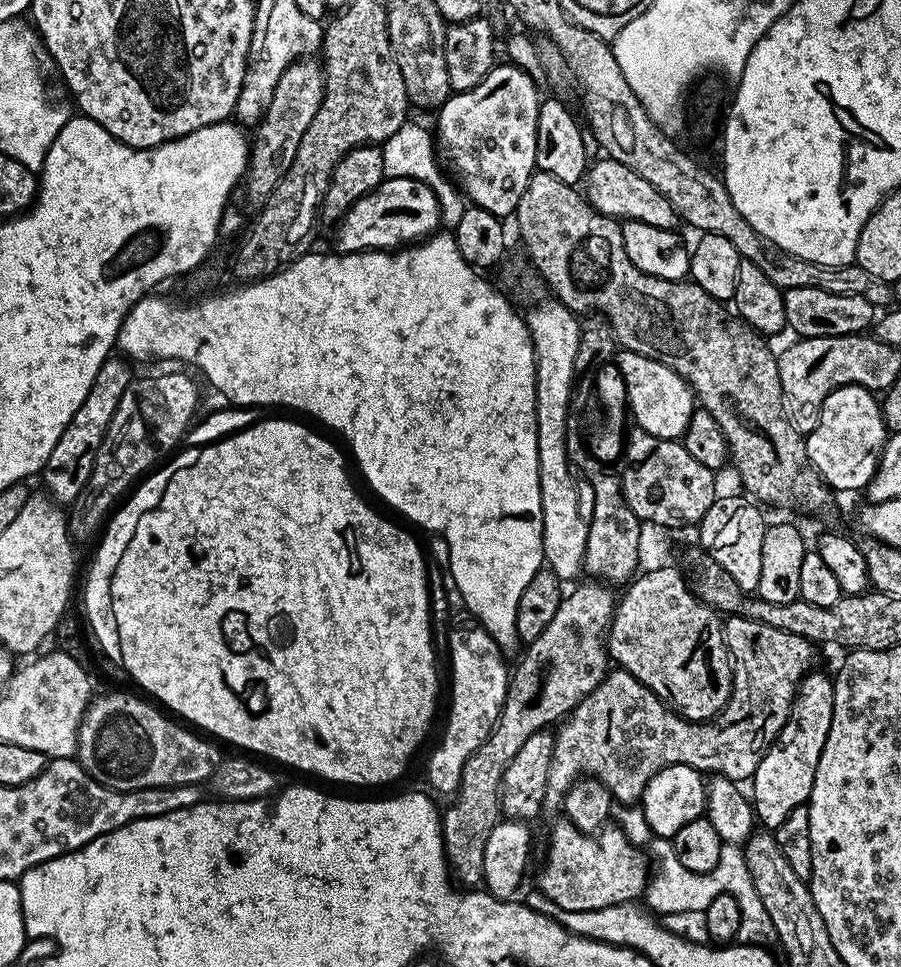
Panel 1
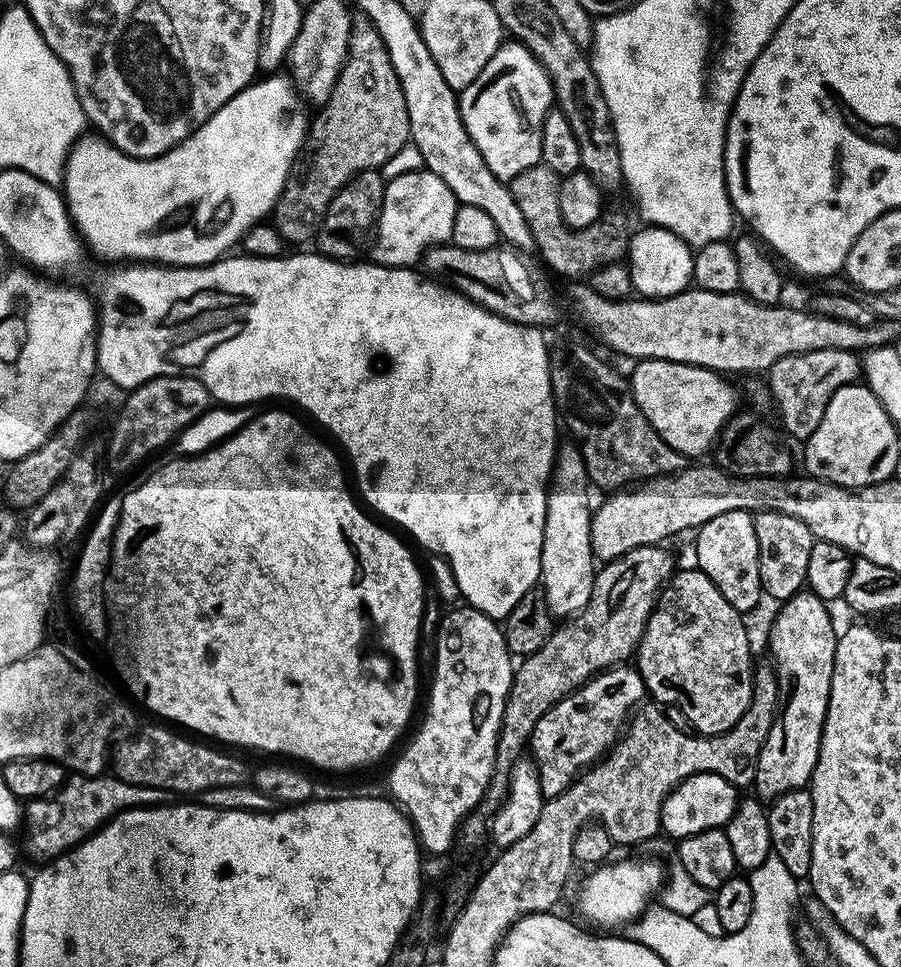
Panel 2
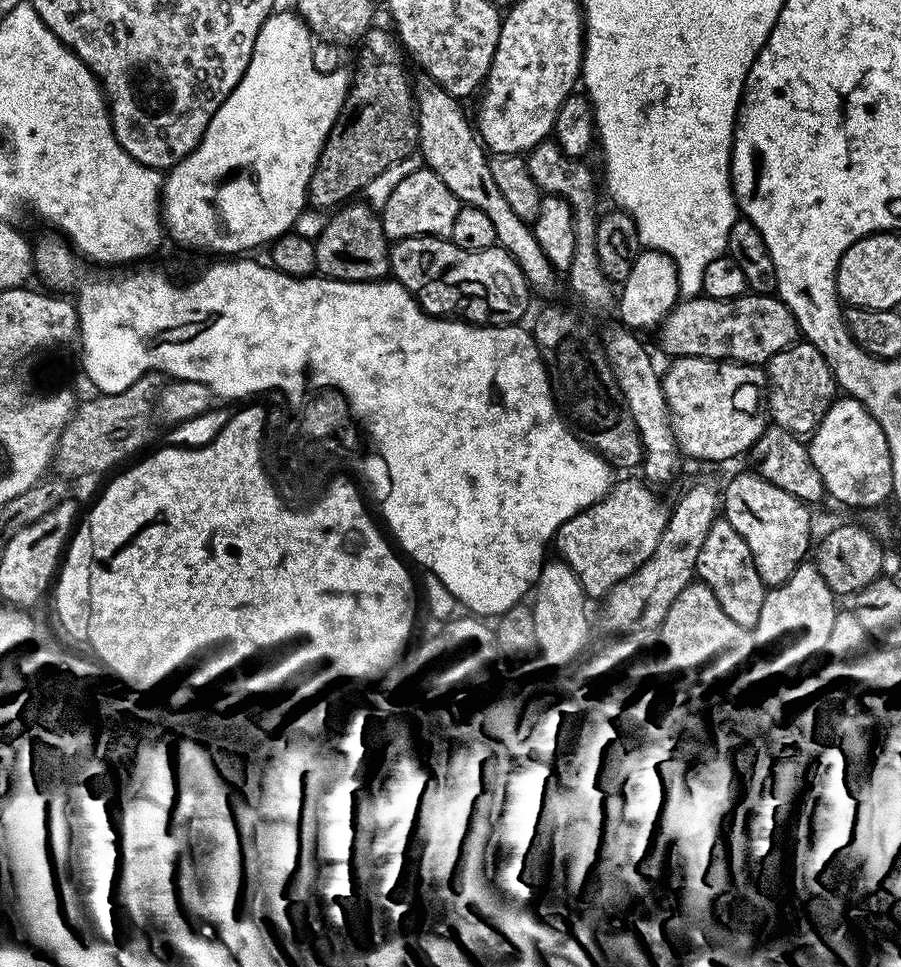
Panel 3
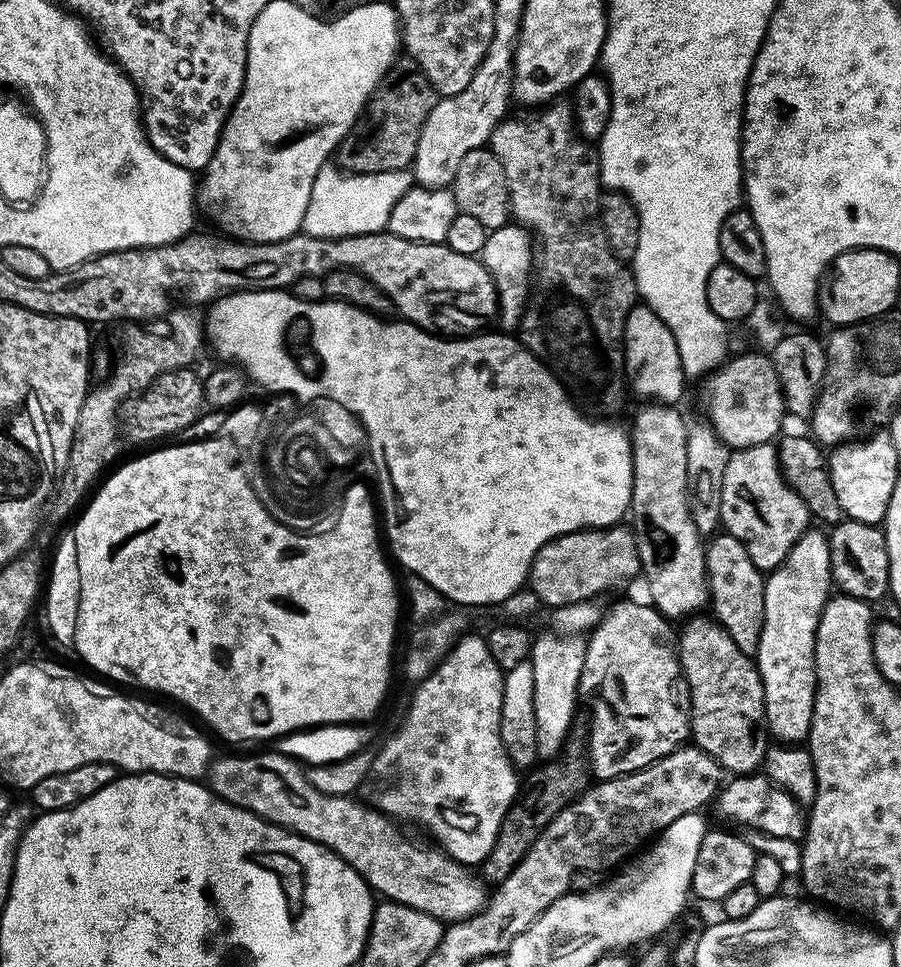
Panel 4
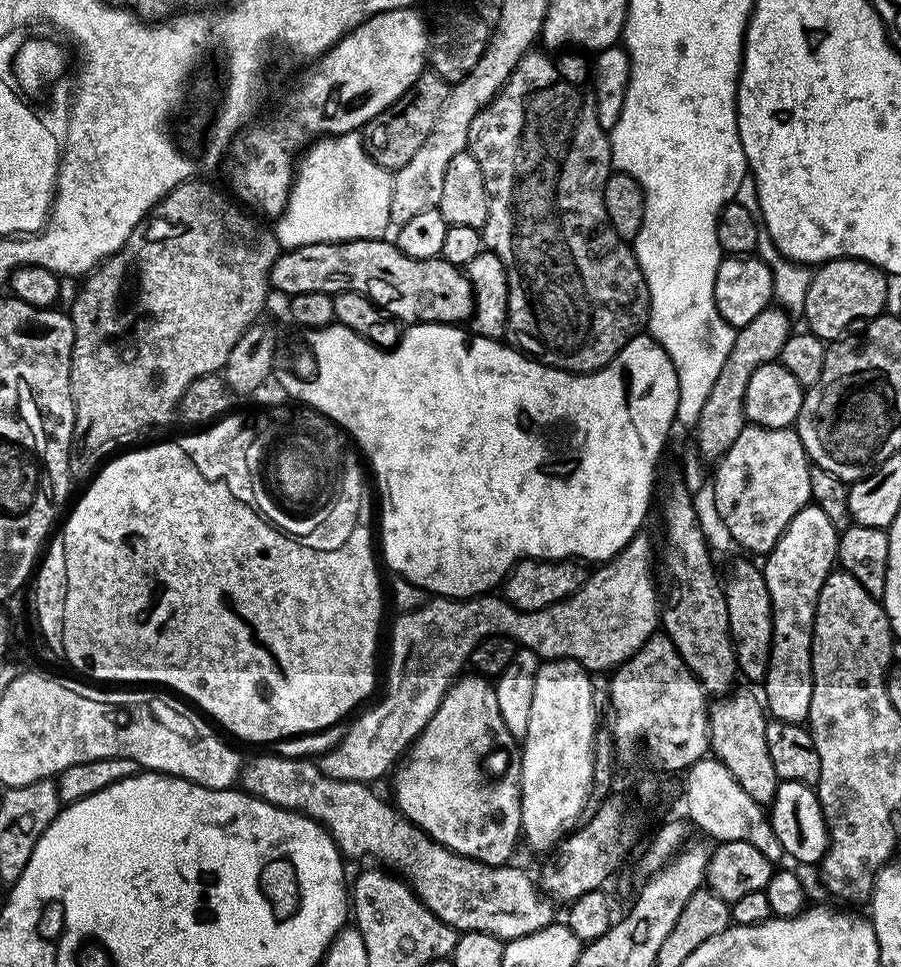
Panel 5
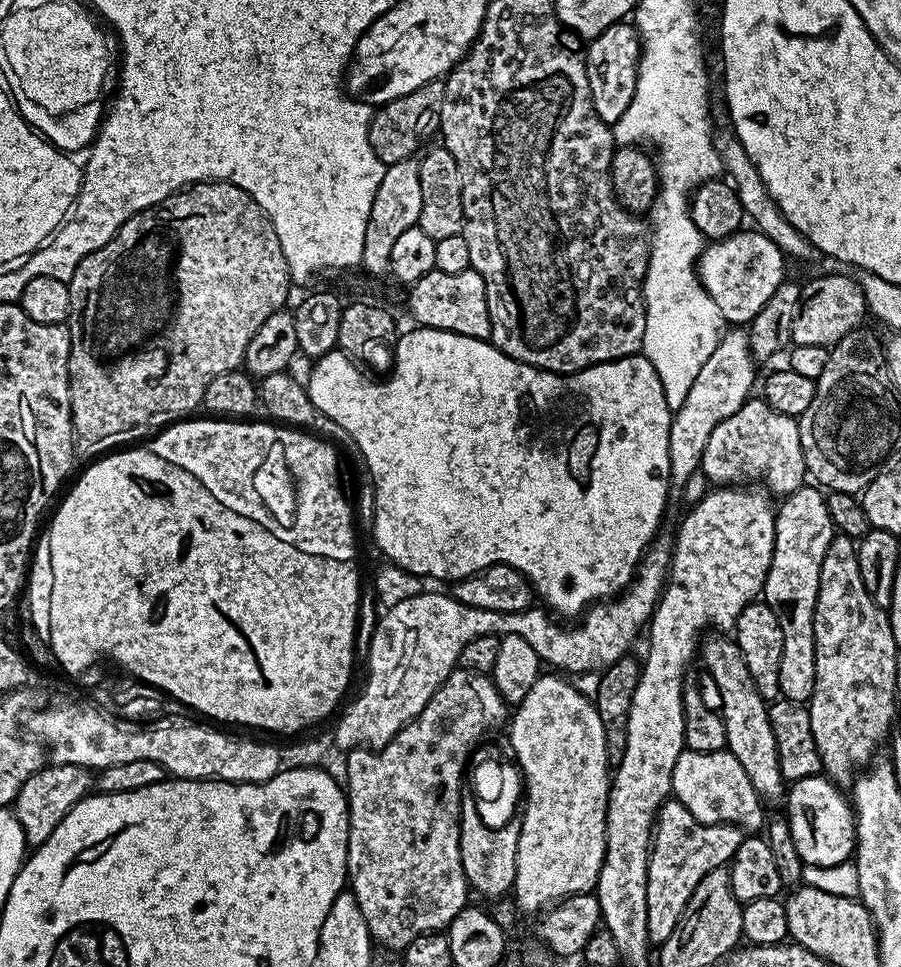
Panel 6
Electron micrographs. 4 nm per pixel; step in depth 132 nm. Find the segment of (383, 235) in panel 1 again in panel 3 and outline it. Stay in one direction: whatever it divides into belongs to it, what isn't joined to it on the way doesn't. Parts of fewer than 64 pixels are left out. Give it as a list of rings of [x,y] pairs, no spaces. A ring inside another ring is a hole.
[[[427,170],[409,171],[394,186],[390,198],[386,198],[382,211],[379,213],[380,221],[384,227],[389,241],[405,240],[411,236],[438,236],[447,238],[450,229],[454,227],[454,214],[462,207],[455,194],[432,172]]]

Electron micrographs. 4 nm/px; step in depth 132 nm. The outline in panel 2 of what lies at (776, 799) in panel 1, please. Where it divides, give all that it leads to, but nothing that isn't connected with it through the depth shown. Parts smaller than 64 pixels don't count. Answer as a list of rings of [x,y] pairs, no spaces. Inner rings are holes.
[[[801,590],[796,596],[783,601],[779,608],[780,613],[768,636],[768,648],[772,651],[770,660],[776,670],[778,707],[770,734],[766,734],[766,742],[755,759],[755,795],[764,802],[771,802],[795,788],[805,787],[811,781],[814,766],[818,764],[820,739],[830,702],[838,635],[838,628],[832,625],[832,616],[828,613],[829,605],[812,592]]]

